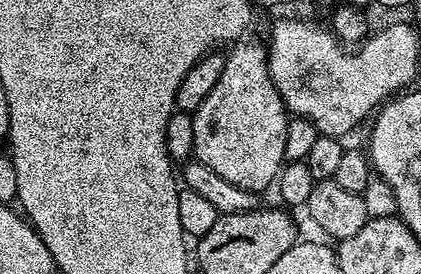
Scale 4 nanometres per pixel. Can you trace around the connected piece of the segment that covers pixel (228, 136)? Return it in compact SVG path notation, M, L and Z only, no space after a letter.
M240 40L226 51L225 68L221 68L217 85L191 114L194 157L201 164L209 164L209 168L229 180L229 184L260 192L278 179L285 165L289 111L271 79L268 47L247 41Z

